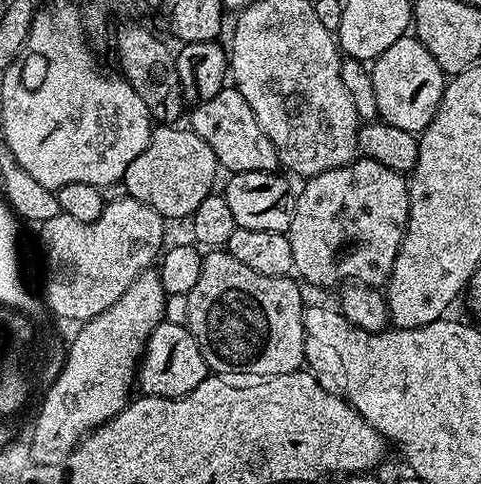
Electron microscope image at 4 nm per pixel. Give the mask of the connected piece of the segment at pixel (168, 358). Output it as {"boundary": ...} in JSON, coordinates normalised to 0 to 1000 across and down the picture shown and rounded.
{"boundary":[[[328,667],[312,690],[285,762],[281,793],[287,804],[293,800],[291,808],[304,818],[374,822],[405,806],[405,798],[426,785],[430,762],[422,731],[414,723],[414,707],[405,707],[391,676],[383,667],[347,667]]]}

